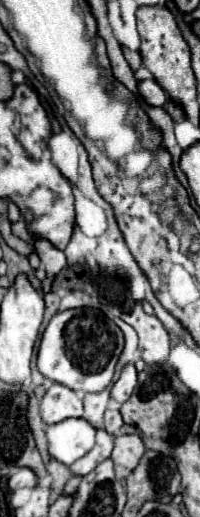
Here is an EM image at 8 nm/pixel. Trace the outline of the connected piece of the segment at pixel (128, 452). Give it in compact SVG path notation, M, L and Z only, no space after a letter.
M118 435L114 439L114 451L112 451L116 479L124 481L128 473L132 473L132 469L140 463L140 457L144 453L146 453L146 447L140 435Z

